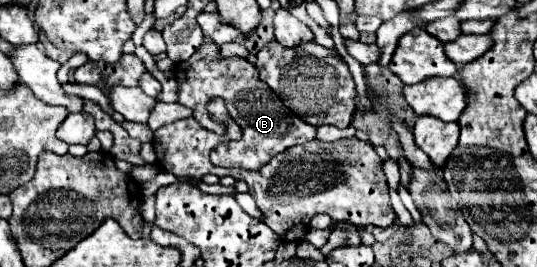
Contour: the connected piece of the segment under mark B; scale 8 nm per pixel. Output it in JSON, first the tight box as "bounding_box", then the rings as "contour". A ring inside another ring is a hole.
{"bounding_box":[172,40,316,170],"contour":[[[204,40],[202,46],[198,48],[198,52],[194,52],[188,60],[178,62],[174,66],[172,74],[180,84],[178,102],[188,106],[194,112],[194,118],[202,126],[206,126],[208,130],[212,130],[216,134],[226,132],[226,126],[210,120],[210,116],[206,112],[206,102],[212,100],[214,96],[220,96],[226,100],[228,112],[242,126],[240,140],[220,144],[212,150],[210,160],[216,166],[238,166],[238,168],[242,166],[248,170],[258,170],[264,164],[268,164],[270,158],[280,154],[282,150],[316,138],[316,128],[306,124],[292,110],[288,110],[282,104],[282,100],[274,92],[270,92],[270,88],[266,84],[260,82],[258,70],[254,68],[252,62],[248,62],[246,58],[220,58],[218,48],[210,40]]]}

